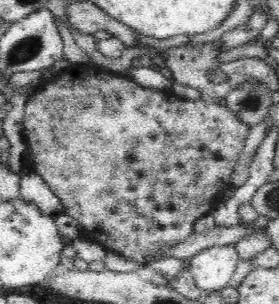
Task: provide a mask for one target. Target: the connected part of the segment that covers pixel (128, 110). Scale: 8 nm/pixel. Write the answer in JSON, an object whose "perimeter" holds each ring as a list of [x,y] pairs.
{"perimeter":[[[68,65],[62,71],[44,82],[26,100],[22,119],[22,136],[27,149],[24,154],[35,162],[31,168],[43,177],[49,188],[63,203],[63,213],[78,220],[81,226],[81,236],[103,245],[108,250],[116,252],[138,264],[147,264],[162,255],[162,248],[167,245],[182,243],[185,238],[195,232],[194,224],[198,218],[209,214],[211,207],[219,200],[222,190],[231,185],[231,174],[244,148],[249,134],[249,125],[241,121],[235,113],[231,113],[222,101],[217,103],[205,102],[202,98],[186,101],[178,96],[163,94],[163,92],[139,86],[135,81],[125,79],[120,75],[104,71],[93,65]]]}

